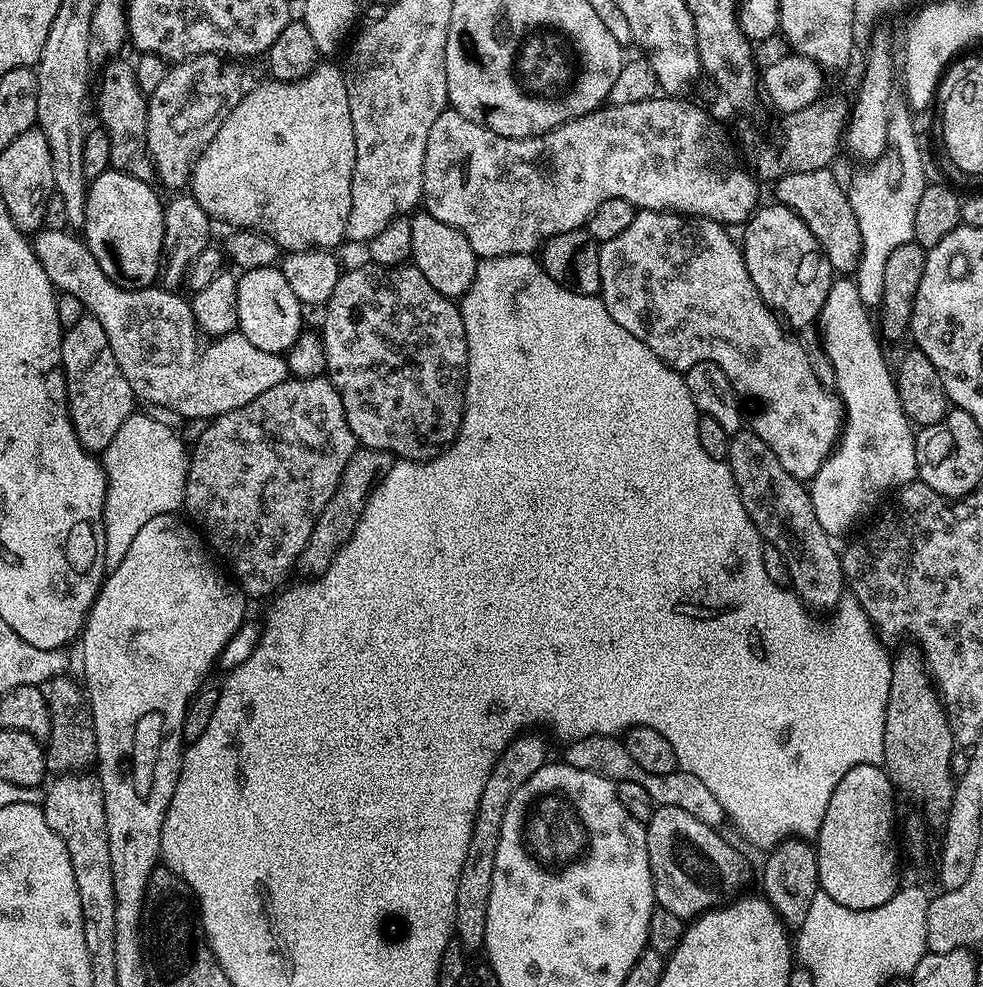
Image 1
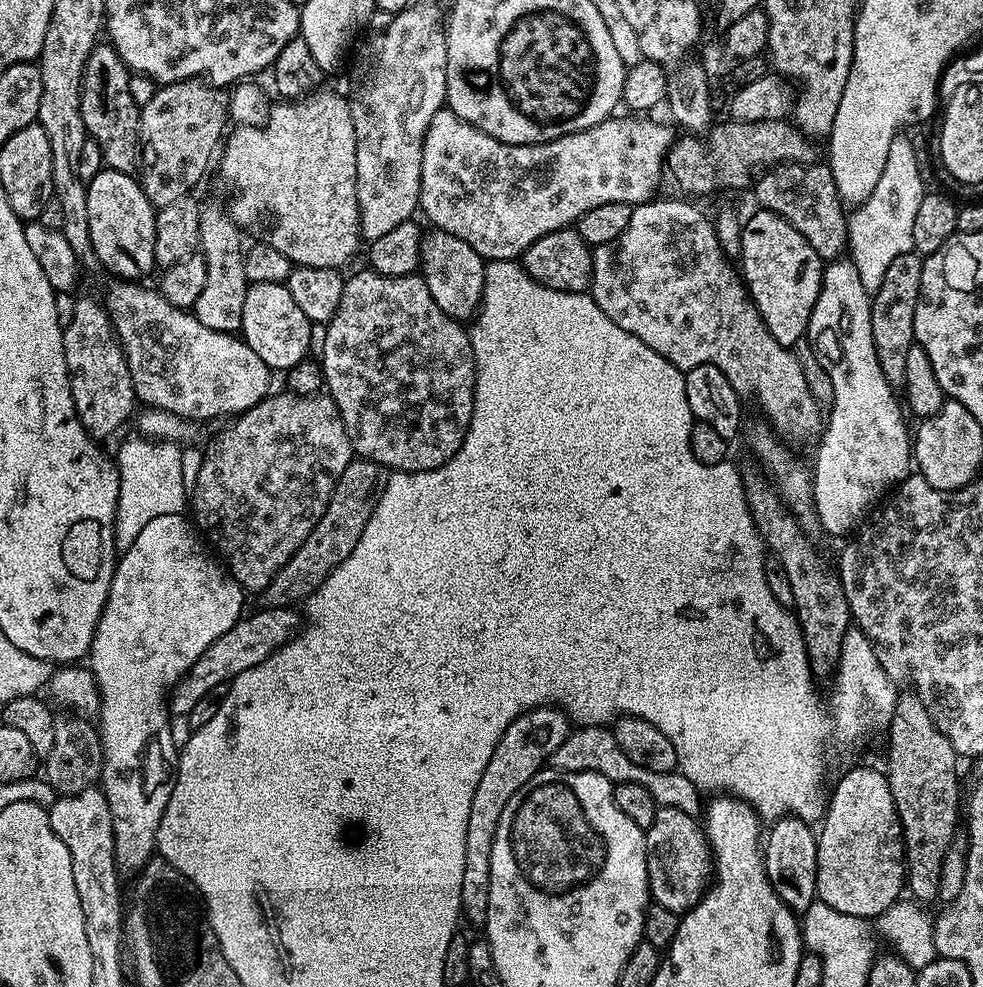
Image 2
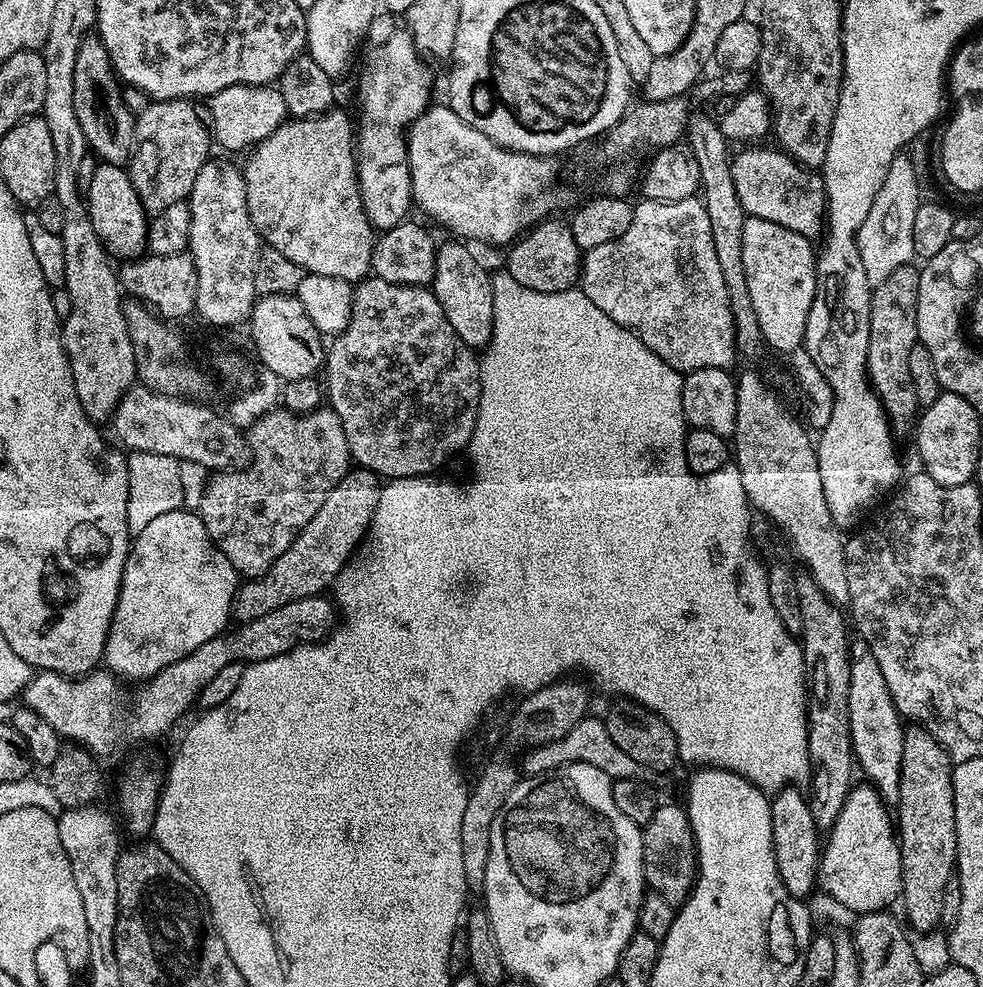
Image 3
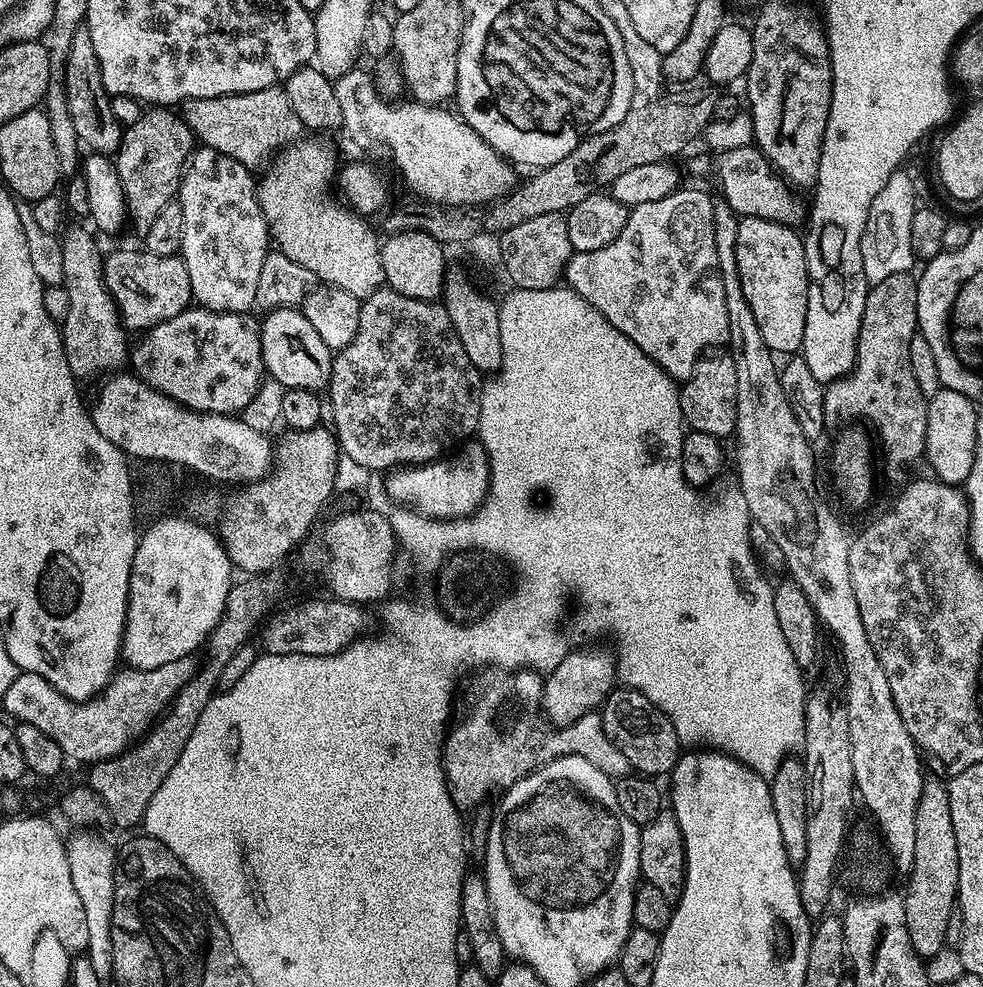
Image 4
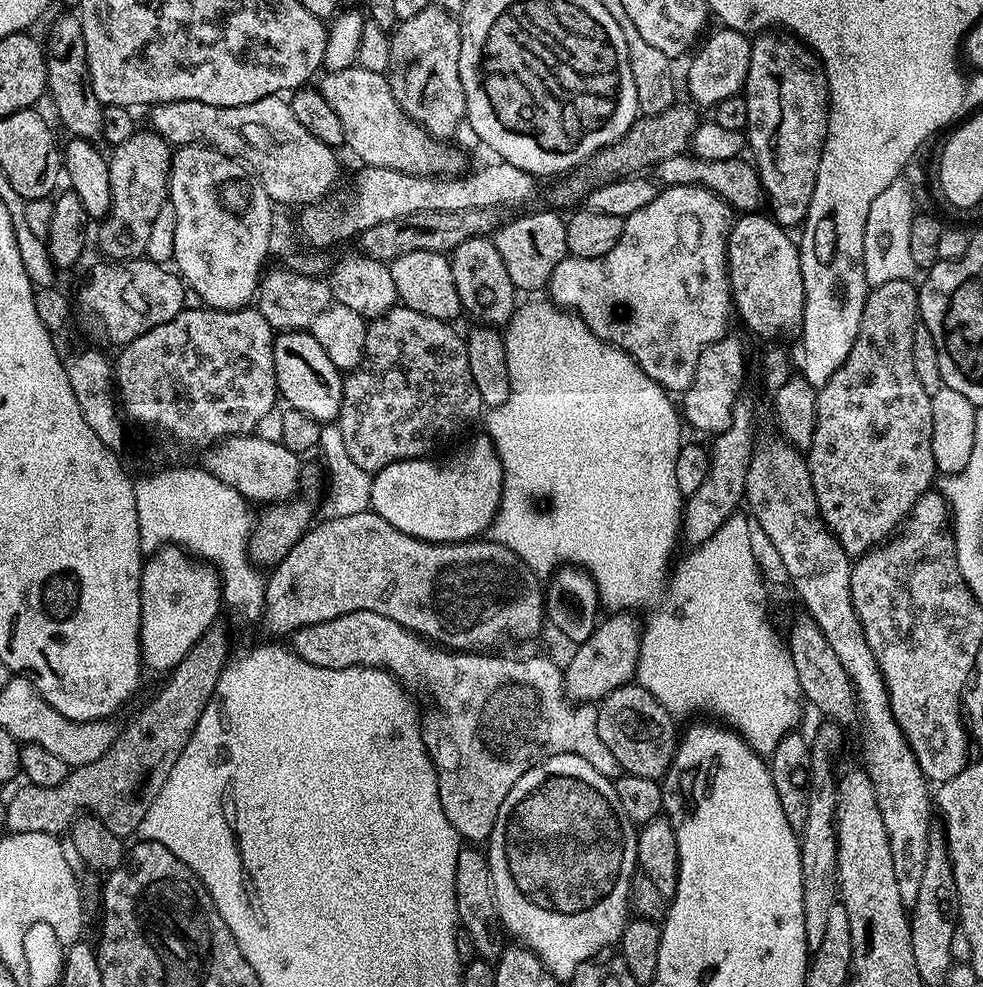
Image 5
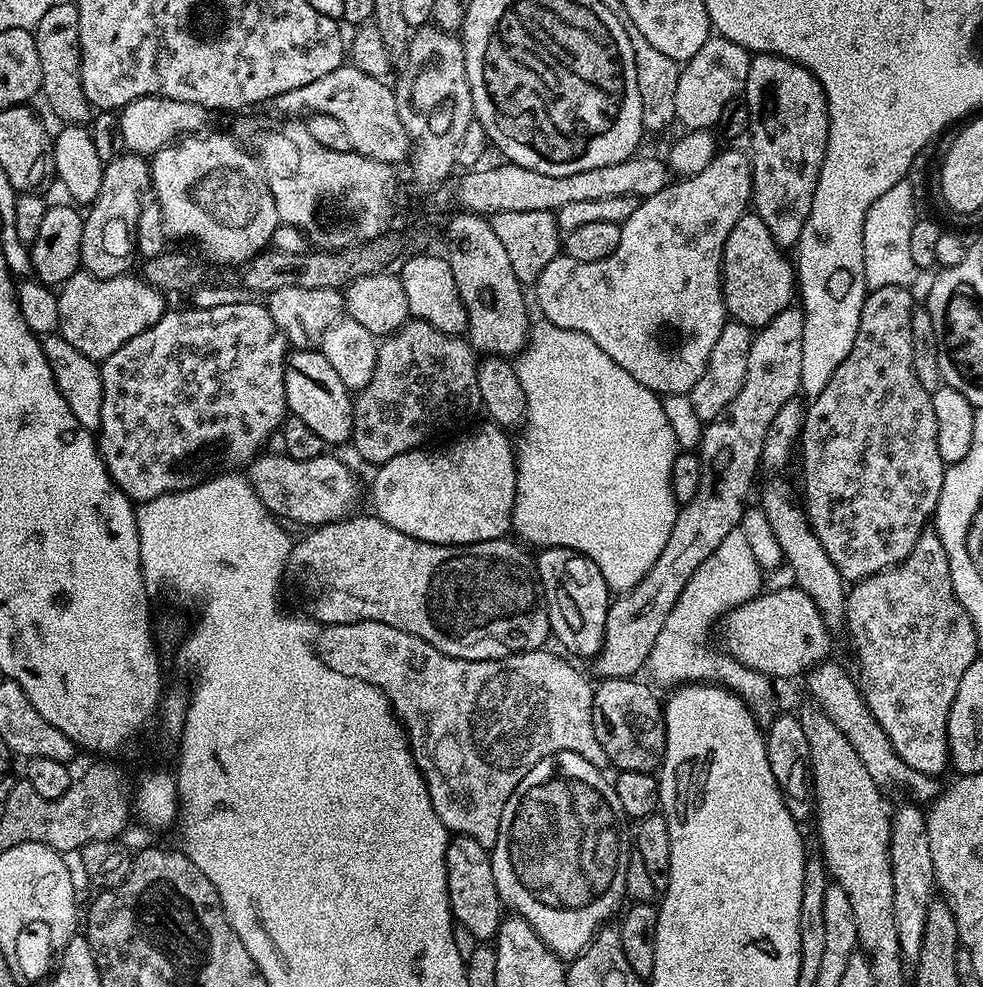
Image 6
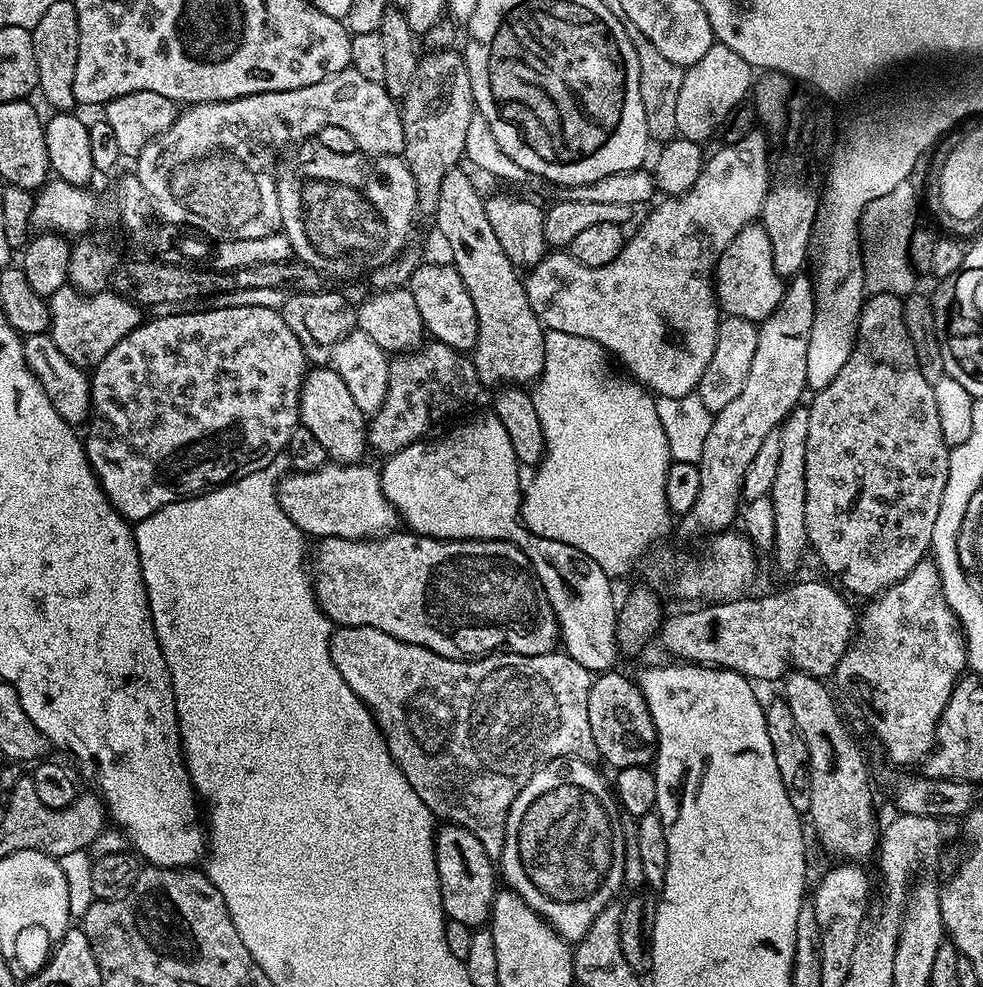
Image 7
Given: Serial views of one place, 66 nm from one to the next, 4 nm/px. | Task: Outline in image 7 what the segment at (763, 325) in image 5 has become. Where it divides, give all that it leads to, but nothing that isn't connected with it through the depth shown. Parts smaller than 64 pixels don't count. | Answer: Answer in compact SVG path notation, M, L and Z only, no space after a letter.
M753 222L742 230L722 250L716 263L714 273L714 291L716 303L724 316L737 316L753 322L766 319L782 302L786 284L774 270L773 255L770 254L770 238L766 235L764 225Z

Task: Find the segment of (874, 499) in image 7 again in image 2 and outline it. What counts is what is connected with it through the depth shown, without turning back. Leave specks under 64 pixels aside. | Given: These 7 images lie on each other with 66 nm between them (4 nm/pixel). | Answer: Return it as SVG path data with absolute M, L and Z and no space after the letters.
M913 250L906 254L898 254L894 262L886 268L882 278L882 286L872 296L872 317L870 326L874 334L874 350L878 354L878 362L882 366L882 374L886 374L886 382L890 382L896 390L903 389L906 382L906 354L914 347L914 314L920 301L922 286L922 266L924 257Z

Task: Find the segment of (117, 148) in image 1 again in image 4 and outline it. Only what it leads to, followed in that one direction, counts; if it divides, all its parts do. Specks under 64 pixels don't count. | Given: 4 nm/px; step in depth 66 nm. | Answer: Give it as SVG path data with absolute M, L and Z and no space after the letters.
M87 26L74 30L62 75L66 106L70 110L70 118L74 118L74 130L78 130L81 145L96 154L115 153L120 146L122 125L114 118L111 99L102 86L102 70L98 66L98 54L94 54L94 42L90 42Z

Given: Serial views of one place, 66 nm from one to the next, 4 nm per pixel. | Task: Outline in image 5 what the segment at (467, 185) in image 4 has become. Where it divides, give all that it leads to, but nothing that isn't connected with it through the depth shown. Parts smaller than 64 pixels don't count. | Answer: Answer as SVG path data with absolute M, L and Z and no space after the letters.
M353 66L346 70L328 72L325 77L325 80L318 84L318 91L330 106L334 106L338 118L342 118L347 147L352 147L352 152L360 159L361 165L388 167L396 171L416 173L417 176L431 177L455 177L465 171L464 156L458 149L451 148L451 143L431 136L400 109L390 90L385 73Z

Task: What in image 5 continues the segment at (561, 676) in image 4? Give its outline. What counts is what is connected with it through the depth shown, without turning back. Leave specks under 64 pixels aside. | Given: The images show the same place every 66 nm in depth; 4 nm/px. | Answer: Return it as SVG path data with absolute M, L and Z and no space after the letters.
M616 610L601 619L581 644L575 645L572 657L562 668L564 691L576 702L599 702L623 684L633 683L640 666L642 624L628 610Z

